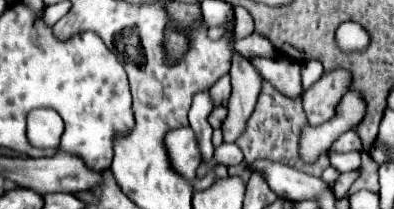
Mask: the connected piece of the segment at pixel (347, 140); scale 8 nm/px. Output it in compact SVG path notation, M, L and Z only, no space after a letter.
M353 130L341 134L341 136L335 140L335 144L329 148L327 154L333 154L333 152L351 152L351 150L363 150L363 146L361 146L361 142L359 142L359 136L357 136Z

